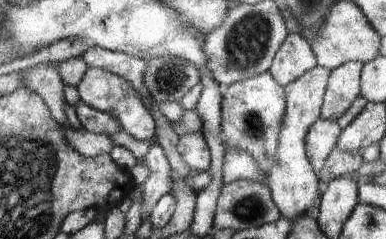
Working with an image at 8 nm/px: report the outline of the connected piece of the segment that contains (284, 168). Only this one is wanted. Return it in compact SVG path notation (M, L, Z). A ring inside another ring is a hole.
M317 66L302 75L297 81L286 87L286 119L279 138L278 163L267 175L266 183L271 188L275 203L286 218L299 220L306 214L315 215L315 201L321 195L322 184L307 153L307 132L322 117L322 105L330 84L332 71L323 66Z

